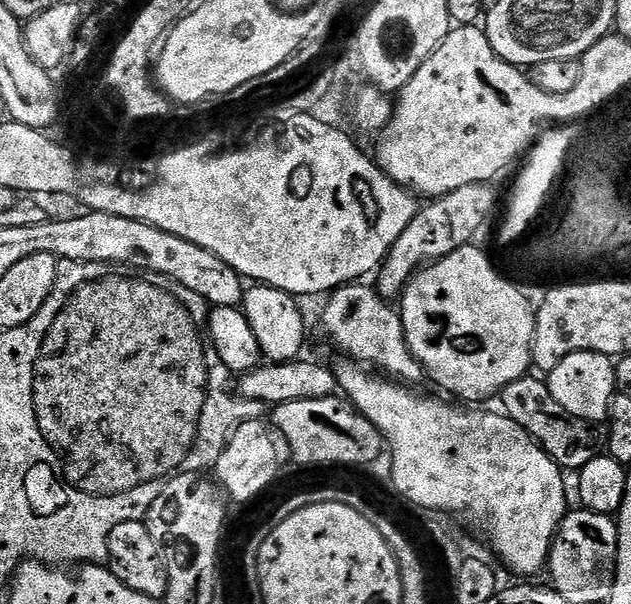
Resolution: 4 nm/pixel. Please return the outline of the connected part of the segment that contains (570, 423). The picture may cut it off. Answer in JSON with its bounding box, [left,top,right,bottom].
[499,378,599,473]

